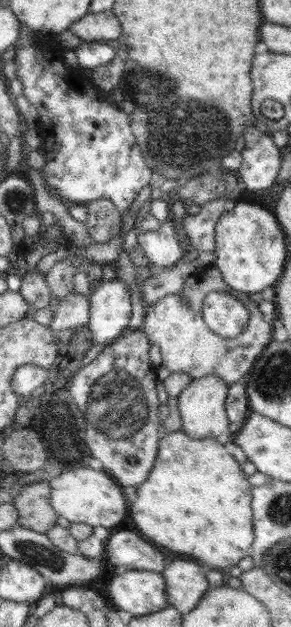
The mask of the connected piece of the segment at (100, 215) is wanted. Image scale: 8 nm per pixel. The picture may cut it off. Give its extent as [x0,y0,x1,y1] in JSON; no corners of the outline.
[85,199,121,243]

